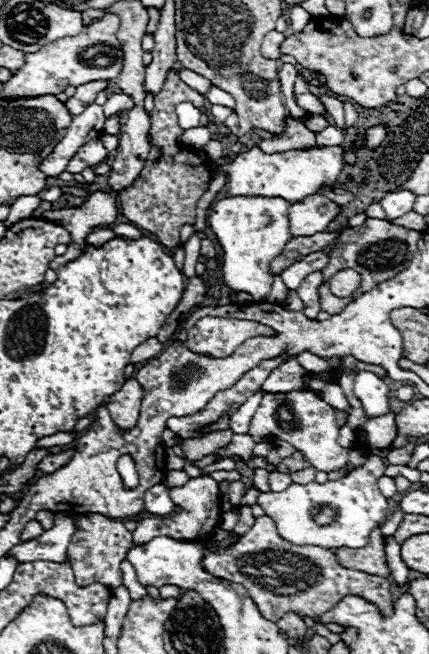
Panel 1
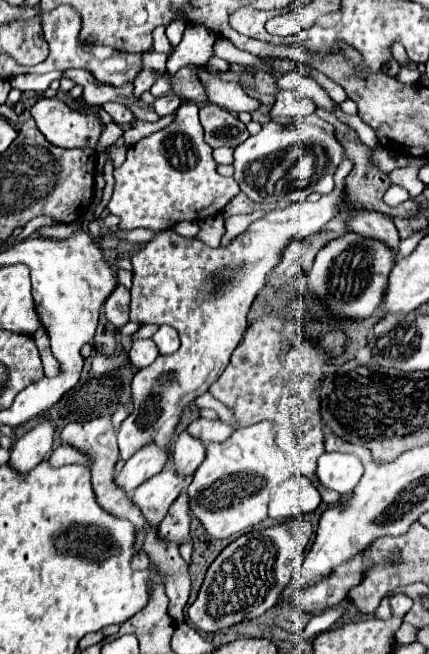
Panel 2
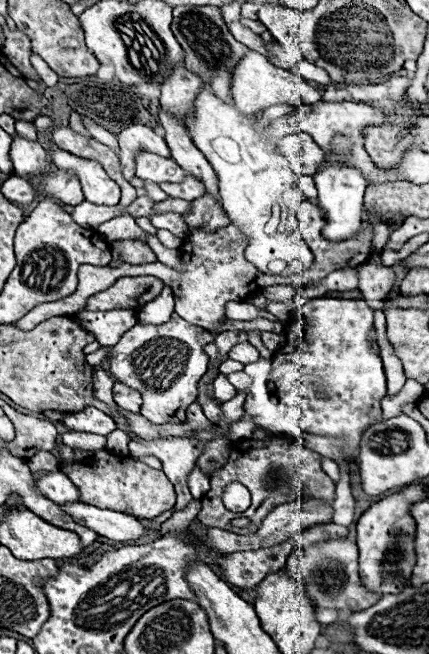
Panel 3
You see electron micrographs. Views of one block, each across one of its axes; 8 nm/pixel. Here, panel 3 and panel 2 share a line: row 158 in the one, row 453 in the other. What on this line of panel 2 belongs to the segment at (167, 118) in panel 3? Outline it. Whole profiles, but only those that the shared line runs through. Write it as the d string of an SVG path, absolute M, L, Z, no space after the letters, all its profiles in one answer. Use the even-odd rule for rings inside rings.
M182 432L178 436L172 450L172 458L178 474L182 476L194 474L196 468L204 462L204 456L206 456L206 446L198 438L190 436L188 432Z

